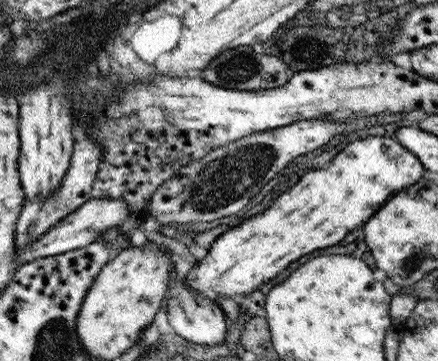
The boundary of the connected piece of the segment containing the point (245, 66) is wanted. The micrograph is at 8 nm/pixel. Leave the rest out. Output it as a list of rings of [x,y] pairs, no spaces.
[[[239,46],[238,48],[225,50],[225,52],[215,56],[213,60],[203,70],[203,81],[213,84],[225,90],[257,91],[270,90],[285,86],[291,78],[287,72],[287,66],[275,58],[275,56],[265,56],[265,51],[257,54],[253,46]]]

